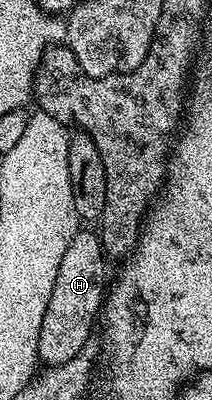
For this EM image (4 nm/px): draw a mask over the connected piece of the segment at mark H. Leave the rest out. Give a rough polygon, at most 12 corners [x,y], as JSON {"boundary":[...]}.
{"boundary":[[78,229],[43,312],[37,356],[82,357],[107,293],[100,237]]}

